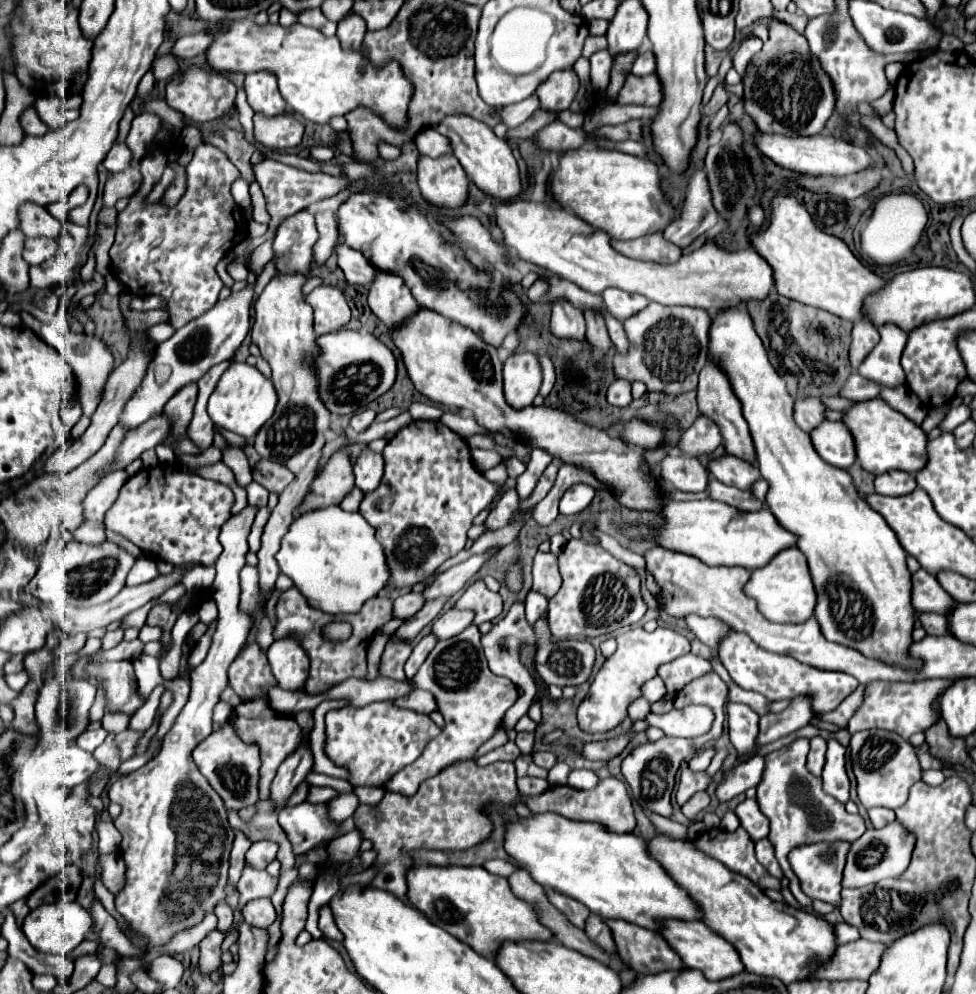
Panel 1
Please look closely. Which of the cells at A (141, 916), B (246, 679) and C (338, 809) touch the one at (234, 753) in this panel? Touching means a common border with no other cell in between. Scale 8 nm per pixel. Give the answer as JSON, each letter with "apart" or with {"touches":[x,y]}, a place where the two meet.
{"A":{"touches":[203,773]},"B":"apart","C":"apart"}

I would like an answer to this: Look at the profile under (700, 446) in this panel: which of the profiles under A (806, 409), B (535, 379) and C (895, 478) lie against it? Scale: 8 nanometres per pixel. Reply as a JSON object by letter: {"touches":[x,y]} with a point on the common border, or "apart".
{"A":"apart","B":"apart","C":"apart"}

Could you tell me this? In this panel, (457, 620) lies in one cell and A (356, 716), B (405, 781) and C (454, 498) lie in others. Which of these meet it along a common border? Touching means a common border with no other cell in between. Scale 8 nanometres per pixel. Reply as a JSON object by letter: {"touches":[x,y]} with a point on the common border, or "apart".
{"A":"apart","B":{"touches":[454,635]},"C":"apart"}

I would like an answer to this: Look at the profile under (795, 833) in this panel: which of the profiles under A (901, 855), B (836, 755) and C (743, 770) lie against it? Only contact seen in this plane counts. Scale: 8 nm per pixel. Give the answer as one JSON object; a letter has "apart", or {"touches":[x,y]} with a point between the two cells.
{"A":{"touches":[859,836]},"B":{"touches":[829,793]},"C":{"touches":[762,771]}}

